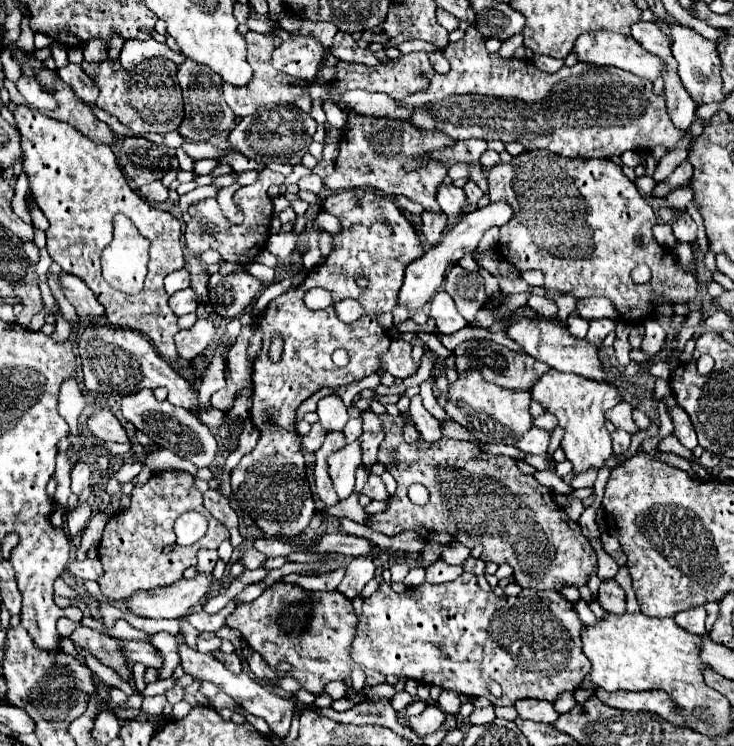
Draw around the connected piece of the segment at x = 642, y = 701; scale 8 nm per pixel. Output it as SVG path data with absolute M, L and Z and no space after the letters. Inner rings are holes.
M596 687L594 695L610 707L624 709L624 711L650 711L650 713L662 715L670 723L682 725L682 715L678 715L678 711L674 711L674 707L670 707L670 697L666 697L664 691L640 691L640 693L614 691L614 693L608 693L608 691L602 691L602 687Z

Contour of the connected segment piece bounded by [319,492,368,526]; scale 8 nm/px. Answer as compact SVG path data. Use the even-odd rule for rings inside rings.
M353 492L348 498L340 501L336 506L321 510L319 513L323 515L323 517L326 517L326 512L327 516L329 514L336 518L346 517L359 524L367 526L368 514L359 503L359 496L359 493Z

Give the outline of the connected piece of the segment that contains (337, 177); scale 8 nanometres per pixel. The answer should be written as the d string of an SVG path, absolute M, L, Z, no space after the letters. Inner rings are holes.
M354 117L348 119L348 131L340 139L340 153L334 163L334 173L324 179L324 185L334 191L348 189L378 189L386 195L404 195L412 201L424 205L426 211L440 211L434 195L436 187L444 181L448 167L442 161L422 163L420 171L404 171L404 163L408 159L422 161L426 153L440 151L452 147L454 139L430 139L430 133L422 133L422 129L414 127L408 121L394 121L390 117Z

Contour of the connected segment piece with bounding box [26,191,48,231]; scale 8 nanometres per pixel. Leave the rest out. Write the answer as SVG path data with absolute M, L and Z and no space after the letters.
M28 191L28 195L26 195L26 201L28 201L28 211L30 211L30 215L32 215L32 225L44 231L44 229L48 227L48 221L46 221L46 219L44 219L44 215L40 213L38 205L36 205L36 203L32 203L32 193L30 193L30 191Z

